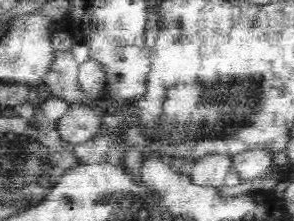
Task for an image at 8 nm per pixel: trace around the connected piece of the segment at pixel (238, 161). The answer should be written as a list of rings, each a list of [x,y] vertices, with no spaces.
[[[250,149],[233,155],[233,168],[243,181],[264,178],[271,172],[274,151],[269,149]]]

